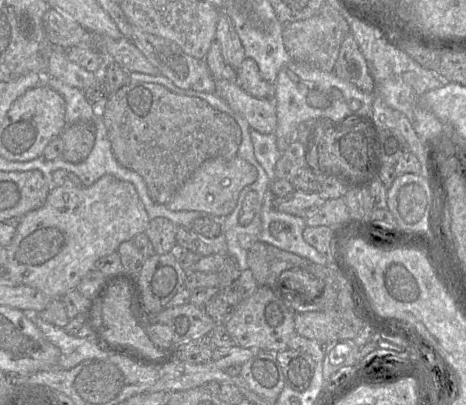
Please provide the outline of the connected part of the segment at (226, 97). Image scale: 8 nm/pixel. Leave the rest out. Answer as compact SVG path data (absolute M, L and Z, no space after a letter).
M215 80L214 93L246 120L250 128L262 134L274 133L277 117L272 99L253 97L237 82L227 80Z

